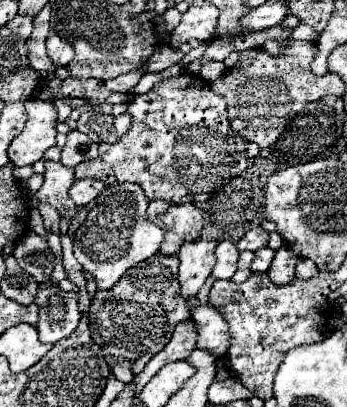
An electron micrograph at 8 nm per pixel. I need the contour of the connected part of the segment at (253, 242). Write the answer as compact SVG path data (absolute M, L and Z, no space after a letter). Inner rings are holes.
M255 227L241 237L241 241L237 243L237 249L239 251L257 251L257 249L265 247L267 243L269 243L269 233L263 227Z

